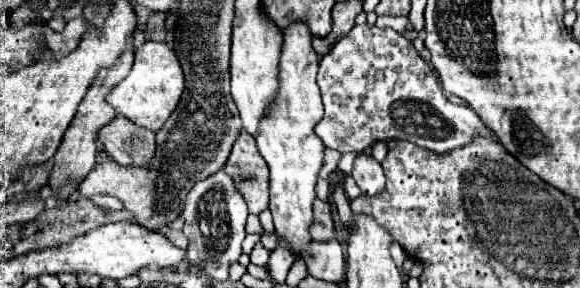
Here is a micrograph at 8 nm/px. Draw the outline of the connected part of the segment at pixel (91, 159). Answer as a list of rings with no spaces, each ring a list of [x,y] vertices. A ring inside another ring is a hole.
[[[133,37],[127,39],[127,47],[123,51],[123,55],[119,57],[119,61],[111,67],[111,69],[101,69],[95,79],[91,81],[89,89],[87,89],[87,95],[83,97],[69,129],[65,131],[63,135],[63,141],[53,157],[53,171],[51,171],[51,179],[49,183],[57,189],[61,187],[61,183],[65,183],[65,179],[75,179],[75,181],[81,181],[93,167],[95,167],[95,131],[105,125],[113,115],[115,115],[115,109],[105,101],[105,95],[111,91],[111,87],[115,87],[115,83],[119,83],[121,79],[125,79],[125,75],[131,71],[131,65],[133,65]]]

